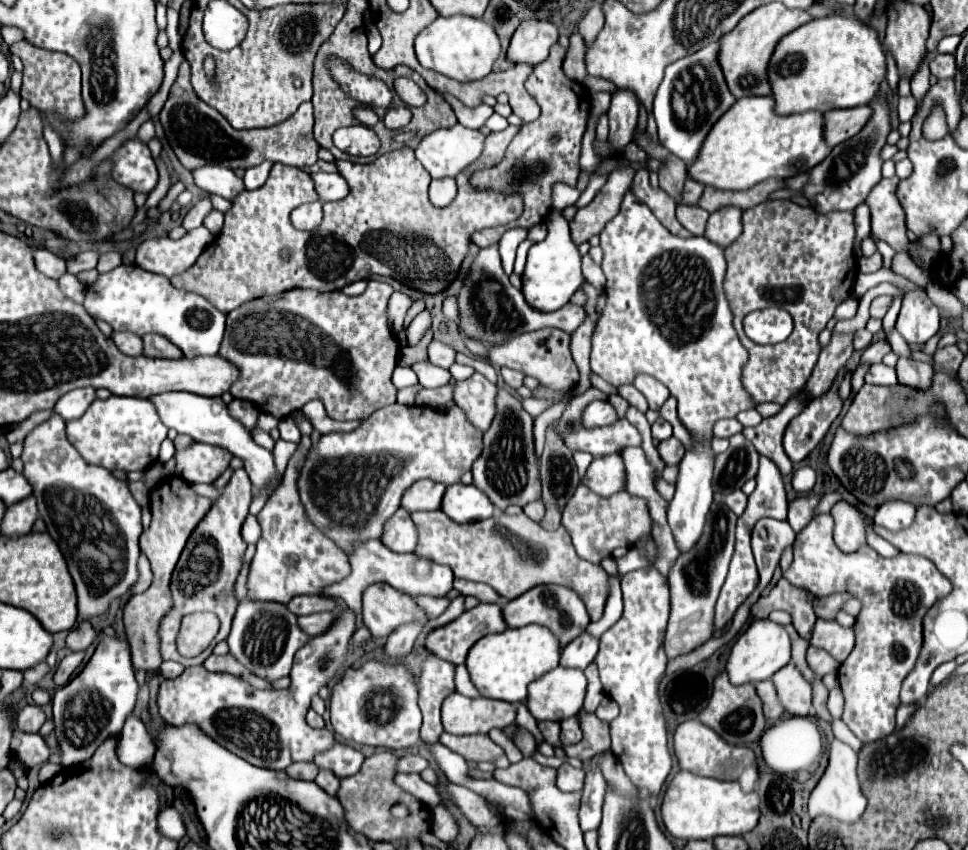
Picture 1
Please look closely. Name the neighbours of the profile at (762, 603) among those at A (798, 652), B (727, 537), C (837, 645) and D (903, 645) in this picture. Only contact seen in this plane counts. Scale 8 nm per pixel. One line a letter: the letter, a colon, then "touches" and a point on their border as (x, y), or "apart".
A: touches (798, 633)
B: apart
C: touches (812, 629)
D: touches (798, 586)

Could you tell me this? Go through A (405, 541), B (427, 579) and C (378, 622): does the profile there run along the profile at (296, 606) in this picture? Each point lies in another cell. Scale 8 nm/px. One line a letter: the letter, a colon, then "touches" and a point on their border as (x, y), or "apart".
A: apart
B: touches (328, 595)
C: apart

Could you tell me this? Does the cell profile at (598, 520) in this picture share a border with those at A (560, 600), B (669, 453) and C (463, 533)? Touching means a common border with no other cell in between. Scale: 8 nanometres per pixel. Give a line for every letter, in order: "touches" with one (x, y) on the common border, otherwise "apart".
A: apart
B: apart
C: touches (575, 548)

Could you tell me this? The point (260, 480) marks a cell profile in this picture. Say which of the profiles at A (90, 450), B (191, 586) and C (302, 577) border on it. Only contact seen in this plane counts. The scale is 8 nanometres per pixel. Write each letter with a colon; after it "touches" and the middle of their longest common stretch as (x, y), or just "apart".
A: touches (157, 414)
B: touches (249, 477)
C: touches (278, 487)

